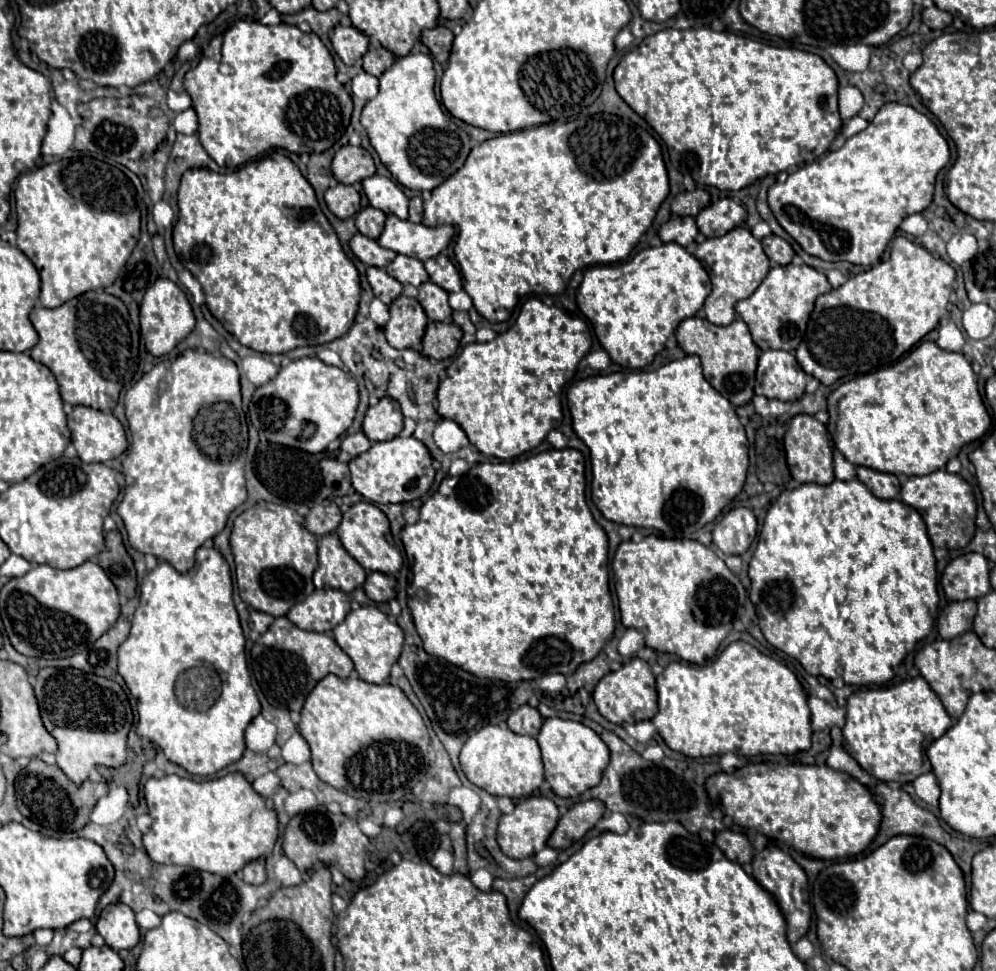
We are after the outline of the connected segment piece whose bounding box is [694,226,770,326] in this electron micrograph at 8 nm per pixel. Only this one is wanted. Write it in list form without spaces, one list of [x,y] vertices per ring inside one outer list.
[[[734,228],[728,234],[720,238],[706,238],[694,252],[696,258],[702,260],[702,266],[706,268],[710,282],[712,282],[712,292],[708,294],[704,302],[704,312],[708,322],[716,326],[728,326],[736,314],[734,314],[734,304],[738,300],[748,298],[764,280],[764,276],[770,270],[770,260],[762,250],[760,240],[756,240],[748,228]]]

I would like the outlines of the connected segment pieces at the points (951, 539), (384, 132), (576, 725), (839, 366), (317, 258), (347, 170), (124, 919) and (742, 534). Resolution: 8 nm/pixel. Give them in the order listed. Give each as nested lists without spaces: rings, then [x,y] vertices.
[[[936,470],[928,476],[910,476],[902,486],[900,498],[904,504],[916,508],[928,526],[928,536],[934,548],[964,548],[974,532],[976,500],[972,486],[958,474]]]
[[[408,54],[380,76],[380,92],[362,110],[362,126],[382,164],[410,190],[434,190],[468,158],[470,136],[444,114],[434,96],[434,66],[426,54]]]
[[[546,718],[536,740],[542,750],[546,782],[552,786],[554,794],[562,798],[576,798],[588,788],[596,786],[602,778],[604,768],[610,762],[610,752],[608,746],[602,742],[602,738],[588,726],[574,720]]]
[[[896,236],[892,240],[888,260],[872,266],[866,272],[852,276],[840,288],[818,296],[804,340],[796,348],[798,364],[806,374],[814,376],[822,384],[834,384],[836,380],[846,376],[860,376],[892,366],[916,342],[920,342],[930,330],[936,328],[940,316],[946,312],[954,278],[956,274],[950,264],[946,264],[940,258],[934,258],[926,248],[914,244],[912,240]]]
[[[276,154],[276,158],[262,156],[262,158],[252,160],[250,164],[244,164],[242,168],[238,168],[236,172],[230,172],[230,174],[216,174],[206,168],[186,170],[182,176],[180,188],[178,188],[178,208],[180,208],[180,214],[178,214],[178,222],[174,224],[174,250],[178,252],[184,268],[190,270],[190,274],[200,282],[204,296],[206,296],[208,310],[228,332],[232,330],[232,336],[238,338],[240,344],[244,344],[256,352],[264,352],[264,354],[284,354],[298,346],[328,344],[328,342],[344,336],[350,330],[354,316],[358,312],[358,302],[360,302],[358,270],[346,258],[336,232],[332,230],[330,222],[326,220],[324,212],[318,206],[312,186],[308,184],[308,180],[302,176],[298,166],[290,158],[286,158],[282,154]]]
[[[342,146],[334,154],[332,174],[342,184],[356,184],[374,174],[374,160],[364,148]]]
[[[122,902],[108,904],[100,912],[96,922],[96,932],[116,952],[122,948],[134,948],[140,940],[140,930],[134,920],[134,912]]]
[[[732,508],[720,522],[716,522],[712,538],[722,554],[742,554],[756,538],[756,516],[748,508]]]

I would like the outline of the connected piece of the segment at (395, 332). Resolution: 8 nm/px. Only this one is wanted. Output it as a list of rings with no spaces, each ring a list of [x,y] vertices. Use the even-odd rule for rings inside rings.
[[[398,296],[390,304],[390,320],[384,326],[384,334],[394,348],[414,348],[422,342],[426,330],[426,314],[416,298]]]

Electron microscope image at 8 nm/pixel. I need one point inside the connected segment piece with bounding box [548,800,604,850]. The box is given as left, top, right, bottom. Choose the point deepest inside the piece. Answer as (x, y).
(572, 826)

